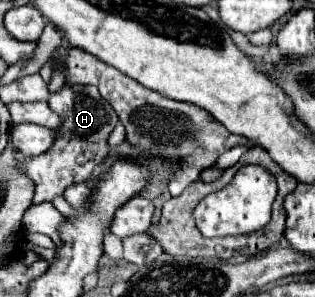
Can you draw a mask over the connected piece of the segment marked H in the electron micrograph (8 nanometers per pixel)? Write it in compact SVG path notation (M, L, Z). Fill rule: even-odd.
M64 85L60 91L52 93L48 105L62 117L62 127L56 131L56 141L50 151L30 157L22 167L28 177L36 183L34 203L52 201L56 195L62 195L72 183L84 183L90 179L94 167L102 163L108 155L108 135L112 133L118 115L100 95L94 85Z

